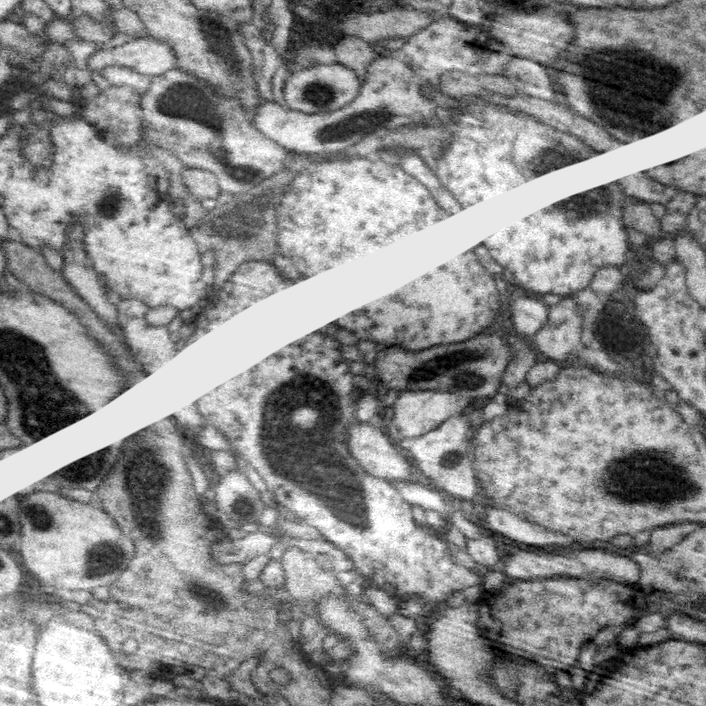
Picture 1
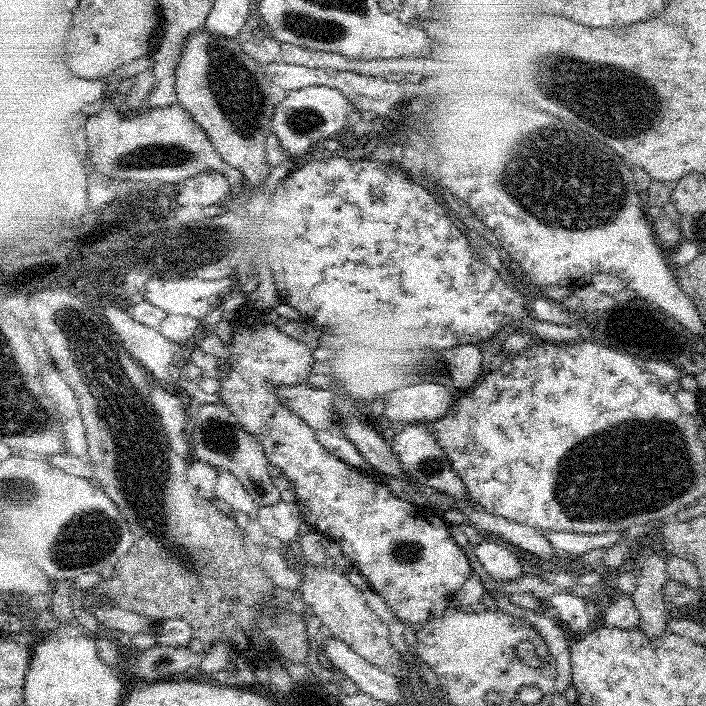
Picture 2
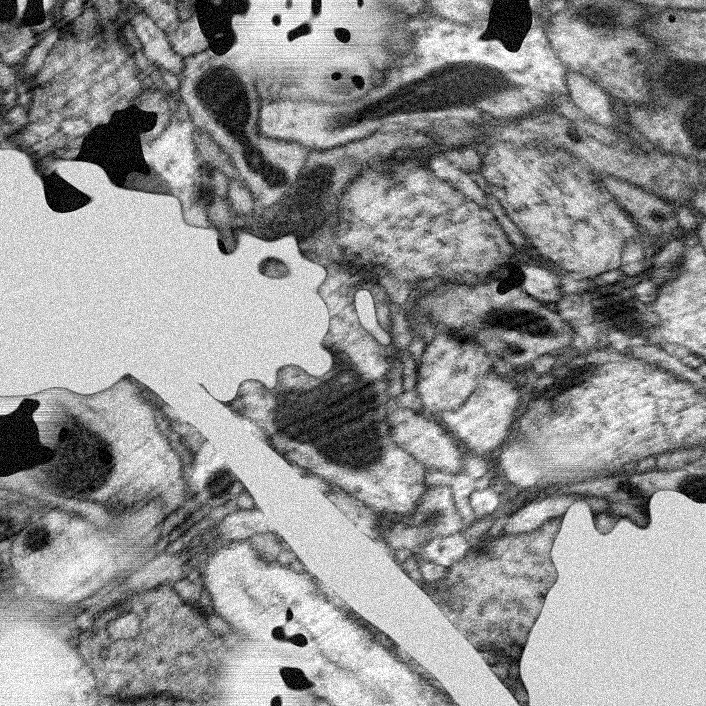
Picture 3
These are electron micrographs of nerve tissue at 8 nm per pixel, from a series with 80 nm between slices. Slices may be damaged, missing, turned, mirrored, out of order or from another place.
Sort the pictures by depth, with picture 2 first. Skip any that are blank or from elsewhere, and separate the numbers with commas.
2, 1, 3

